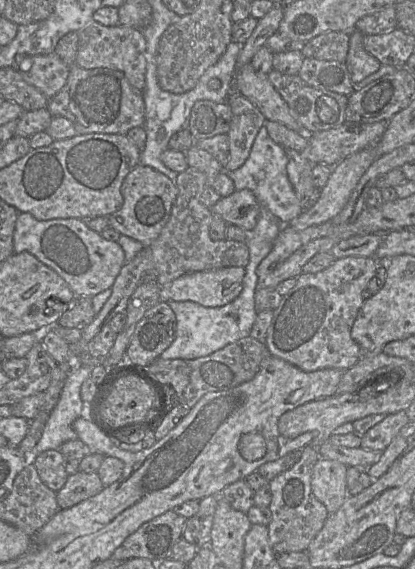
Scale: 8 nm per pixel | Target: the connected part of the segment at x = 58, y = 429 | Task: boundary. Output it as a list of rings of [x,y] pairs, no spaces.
[[[80,366],[71,372],[62,389],[59,401],[50,414],[35,448],[26,455],[26,465],[32,465],[36,456],[46,450],[58,450],[69,441],[78,439],[73,423],[86,414],[87,406],[82,401],[82,383],[91,377],[93,367]]]

